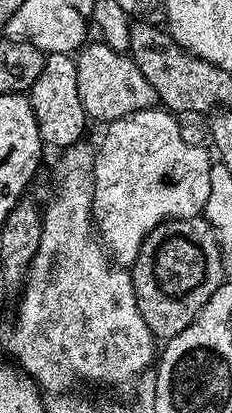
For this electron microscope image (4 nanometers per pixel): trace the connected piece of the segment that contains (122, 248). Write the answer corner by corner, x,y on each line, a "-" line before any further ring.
154,107
127,113
118,121
110,121
104,126
105,134
101,137
101,146
99,144
96,146
93,159
93,224
96,236
101,244
105,246
109,256
122,267
131,267
135,263
135,259
139,255
139,247
143,247
143,239
147,239
147,235
156,225
161,225
164,221
174,217
200,217
204,214
207,195
211,195
211,167
214,162
209,158
210,150
208,148
205,150
203,146
188,141
181,134
181,125
177,121
180,120
164,107

